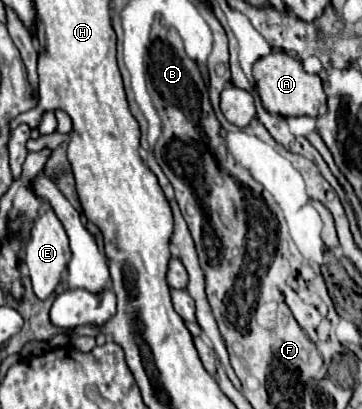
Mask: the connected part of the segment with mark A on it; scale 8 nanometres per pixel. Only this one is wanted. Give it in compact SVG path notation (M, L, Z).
M271 52L253 64L253 76L259 98L267 112L281 116L319 116L321 108L327 106L323 82L317 74L307 74L303 64L285 52Z

